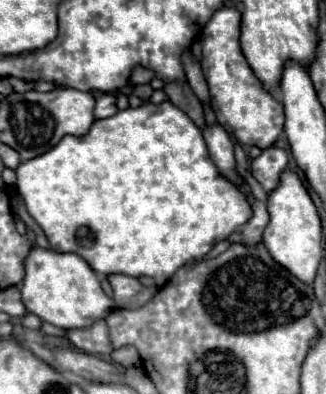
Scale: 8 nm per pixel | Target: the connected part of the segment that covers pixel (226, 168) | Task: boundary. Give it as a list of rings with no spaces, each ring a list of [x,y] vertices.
[[[213,123],[213,125],[205,125],[201,129],[203,133],[203,139],[207,143],[207,149],[209,149],[209,155],[213,159],[213,163],[219,167],[219,171],[229,177],[231,181],[235,183],[241,183],[243,179],[237,175],[235,171],[235,157],[233,157],[233,139],[229,137],[229,133],[219,125],[219,123]]]

